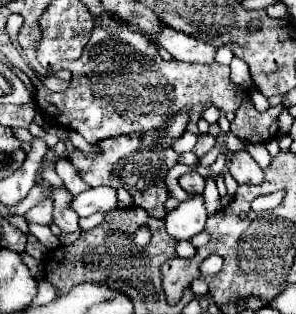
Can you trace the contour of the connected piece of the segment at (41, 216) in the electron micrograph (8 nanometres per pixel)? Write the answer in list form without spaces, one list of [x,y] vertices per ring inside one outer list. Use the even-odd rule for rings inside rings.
[[[43,200],[35,208],[31,208],[23,218],[27,220],[27,224],[43,224],[43,226],[49,226],[51,224],[51,212],[53,212],[51,200]]]

